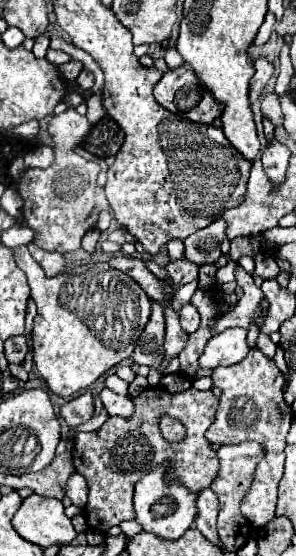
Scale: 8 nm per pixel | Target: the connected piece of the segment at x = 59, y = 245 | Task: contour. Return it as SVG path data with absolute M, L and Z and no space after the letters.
M74 108L52 116L48 122L48 134L54 140L54 164L44 170L28 168L16 182L16 190L24 198L24 220L36 230L36 244L48 252L66 254L78 250L84 234L96 226L100 212L110 208L104 188L96 182L101 171L98 159L80 146L88 132L90 124L86 116L80 116Z

